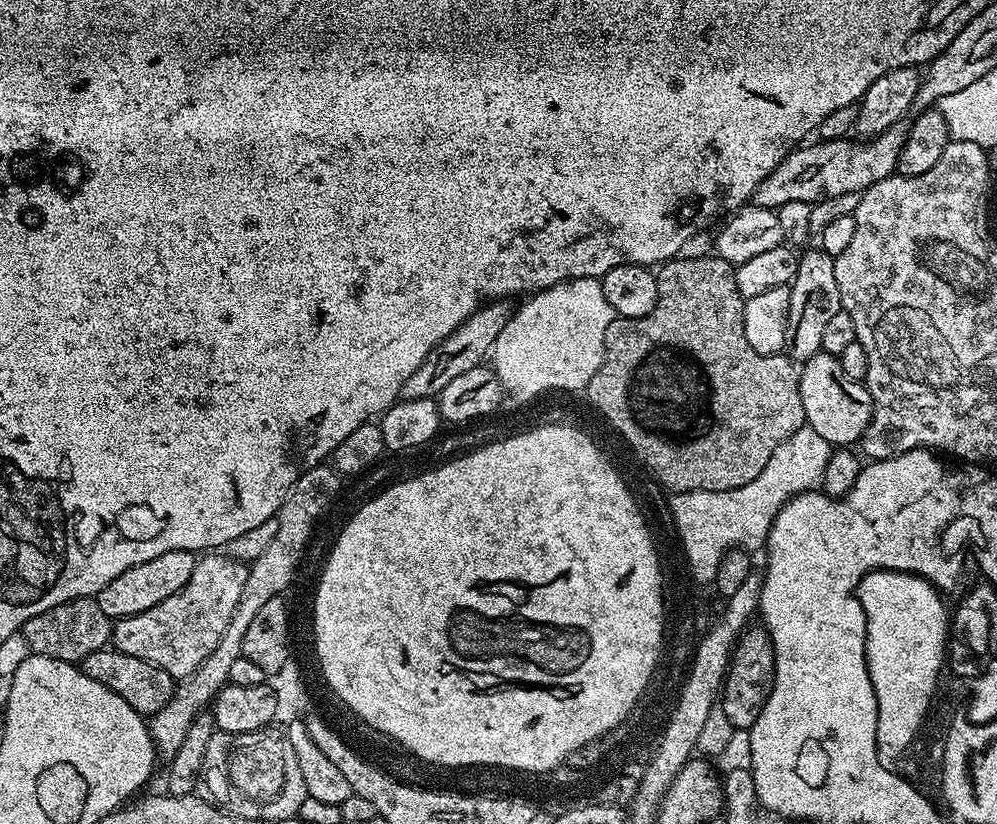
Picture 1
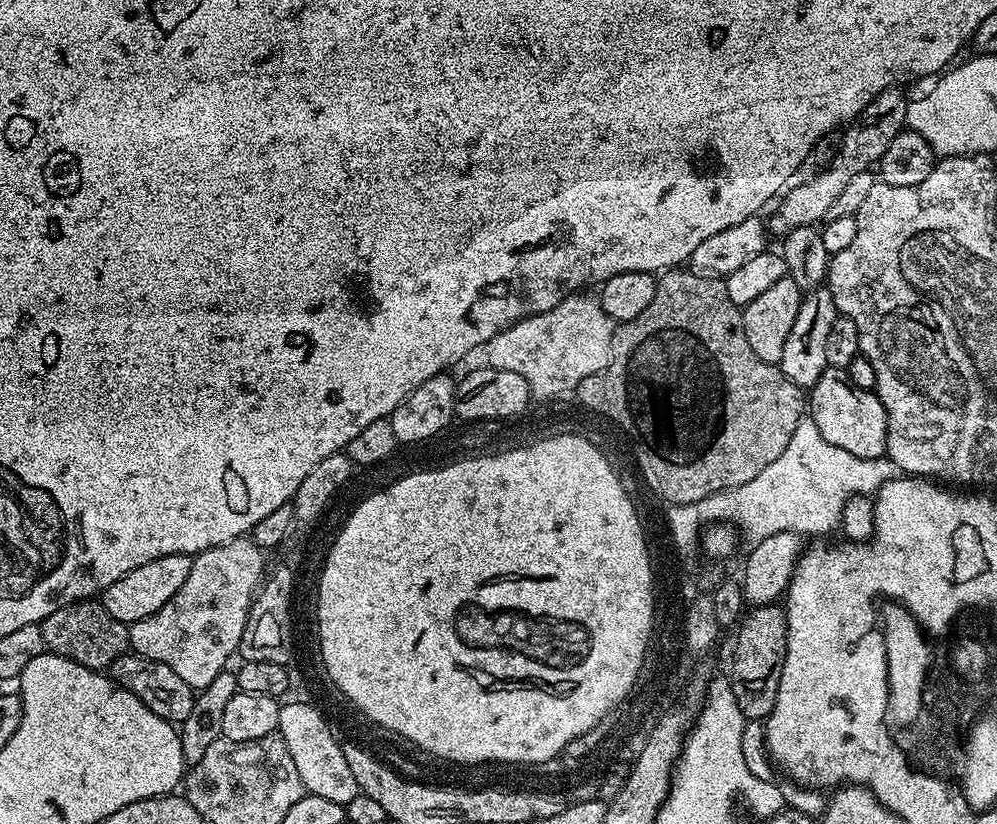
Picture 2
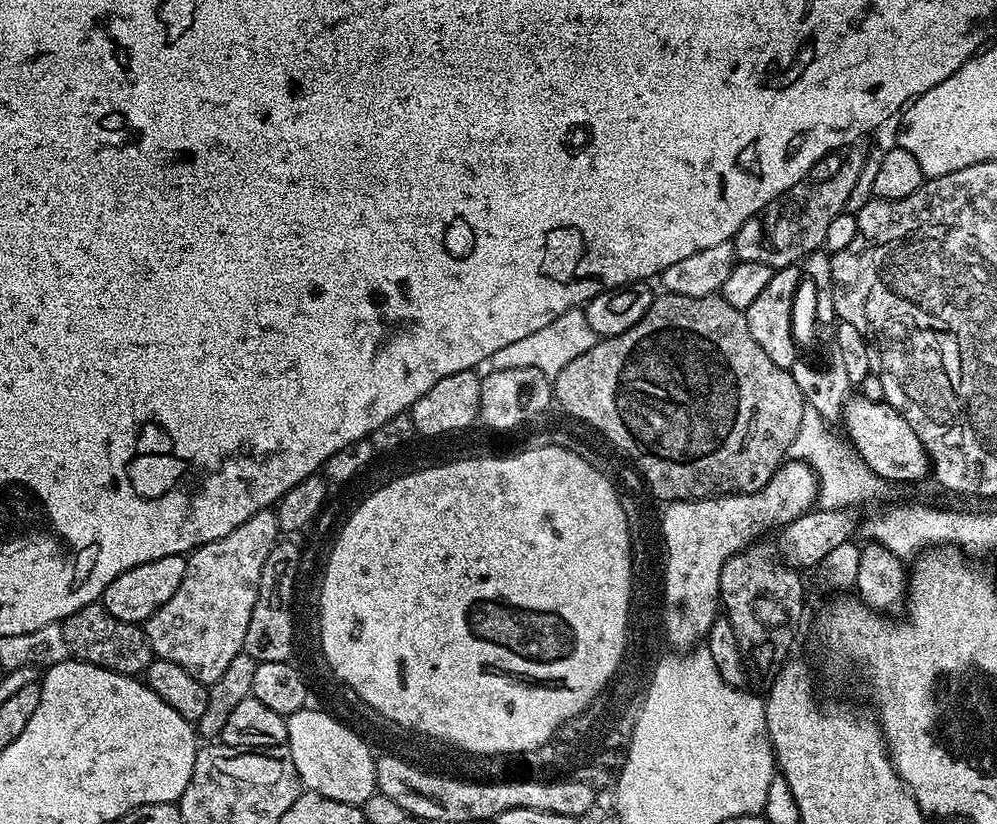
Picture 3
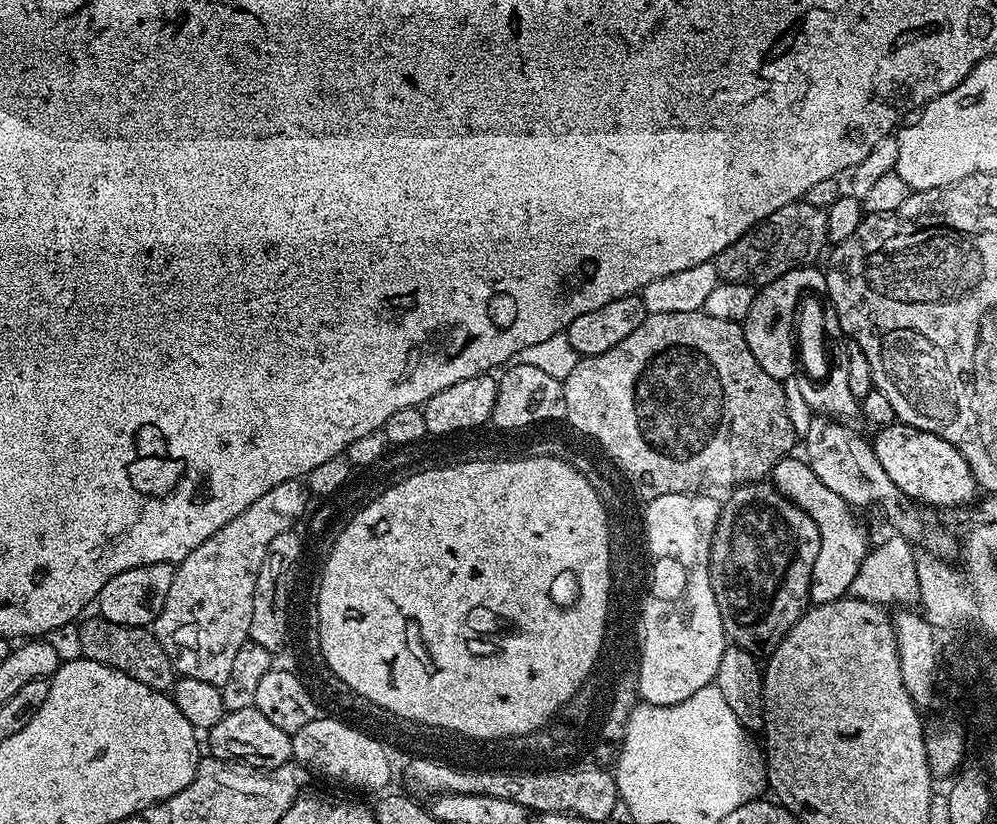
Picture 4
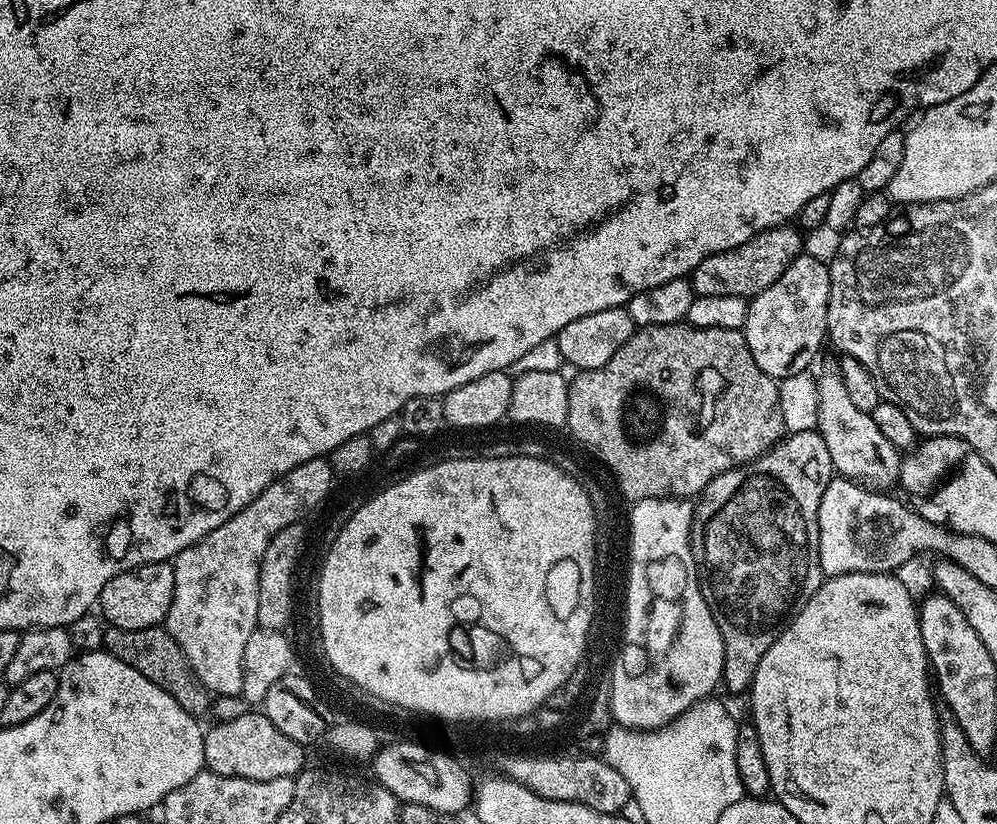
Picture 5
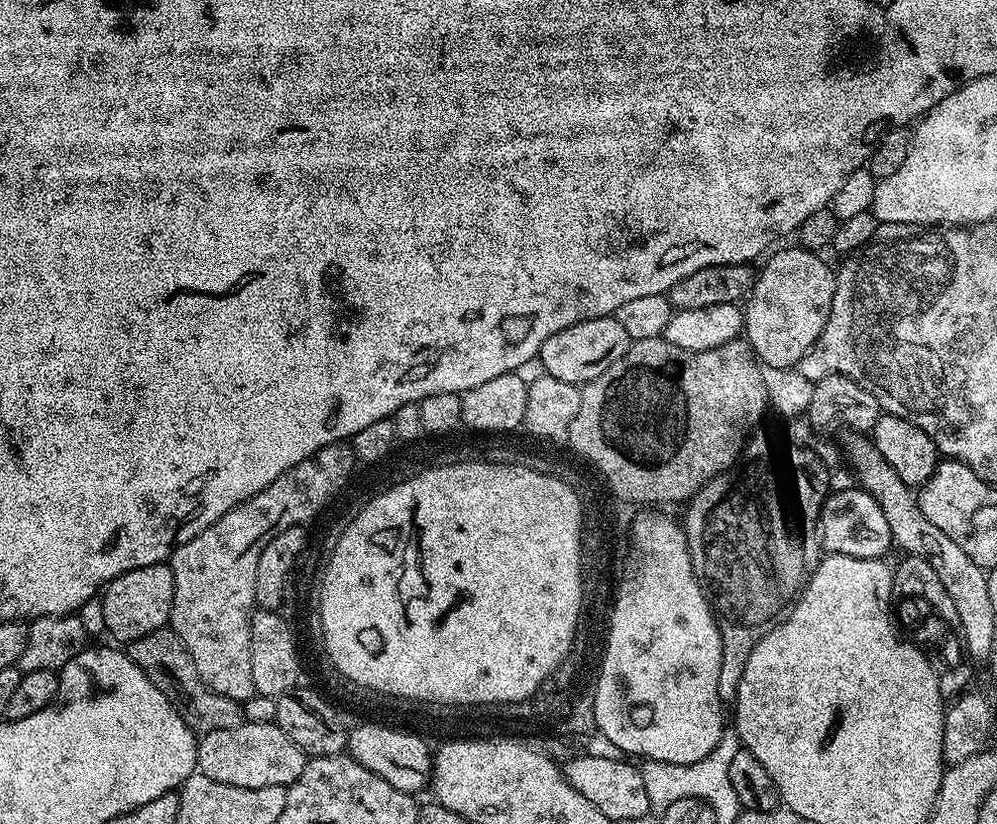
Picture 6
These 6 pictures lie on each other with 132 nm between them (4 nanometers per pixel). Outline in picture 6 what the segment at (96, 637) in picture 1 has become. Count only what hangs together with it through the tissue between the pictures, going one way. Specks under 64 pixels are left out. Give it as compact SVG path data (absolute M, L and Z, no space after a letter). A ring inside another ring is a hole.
M165 626L131 641L126 651L128 657L144 671L146 678L150 678L150 682L154 682L154 686L158 686L158 690L162 690L162 694L166 694L176 705L181 718L192 727L193 732L203 734L230 730L242 722L241 705L204 685L190 654L171 627Z

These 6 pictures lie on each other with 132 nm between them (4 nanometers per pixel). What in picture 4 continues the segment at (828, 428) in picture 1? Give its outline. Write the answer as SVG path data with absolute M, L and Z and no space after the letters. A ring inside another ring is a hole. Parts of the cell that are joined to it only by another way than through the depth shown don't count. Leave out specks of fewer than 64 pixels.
M899 422L881 427L875 434L876 440L873 439L871 445L878 462L882 462L882 470L890 474L890 482L894 482L894 486L898 486L912 502L921 500L936 508L959 509L977 499L978 485L966 458L962 458L959 450L946 442L946 438Z

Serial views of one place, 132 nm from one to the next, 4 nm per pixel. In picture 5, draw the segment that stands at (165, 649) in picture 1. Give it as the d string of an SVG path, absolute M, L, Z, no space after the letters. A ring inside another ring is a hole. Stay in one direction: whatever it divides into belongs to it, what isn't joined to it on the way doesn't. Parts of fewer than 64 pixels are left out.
M319 456L310 462L302 462L302 466L294 466L294 470L282 474L270 486L266 486L266 490L262 490L254 502L235 512L229 520L222 522L222 526L210 530L210 534L203 536L191 548L182 550L171 561L174 570L174 598L170 602L166 627L174 642L178 642L182 654L186 654L196 679L213 697L240 695L242 654L246 654L246 641L257 629L258 574L262 554L266 554L266 546L270 546L270 538L274 538L278 530L286 530L286 526L295 524L296 516L303 515L328 491L330 463L325 457Z

